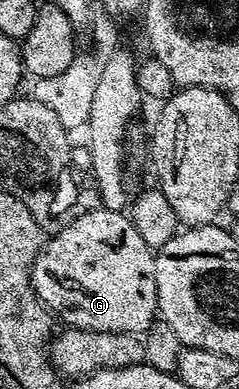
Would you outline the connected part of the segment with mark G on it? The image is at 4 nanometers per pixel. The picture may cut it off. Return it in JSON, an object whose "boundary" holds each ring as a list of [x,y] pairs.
{"boundary":[[[98,209],[71,221],[56,232],[37,254],[33,262],[33,288],[39,301],[69,327],[92,331],[132,331],[144,333],[158,318],[157,286],[155,285],[154,248],[139,237],[139,229],[120,211]]]}

